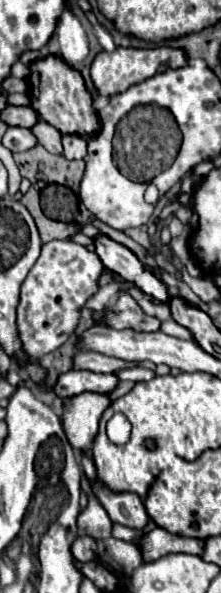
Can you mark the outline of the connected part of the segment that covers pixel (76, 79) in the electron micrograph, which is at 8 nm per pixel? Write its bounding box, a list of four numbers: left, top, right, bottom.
[29,54,99,136]

